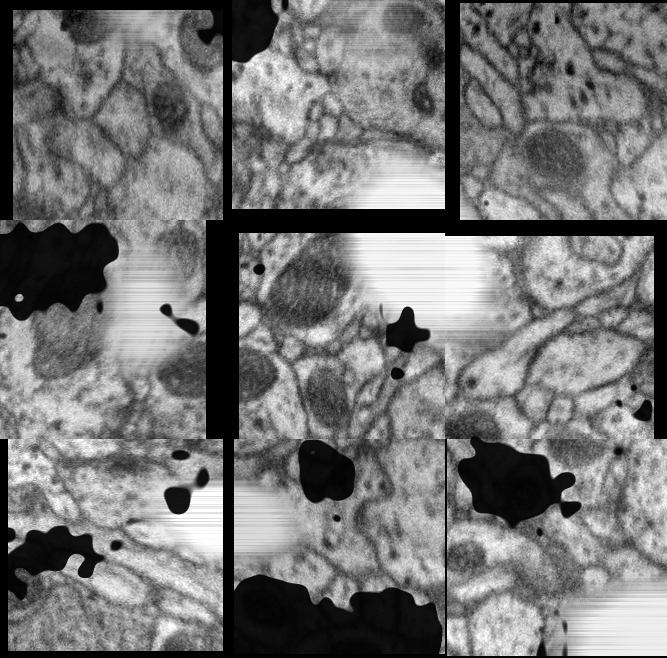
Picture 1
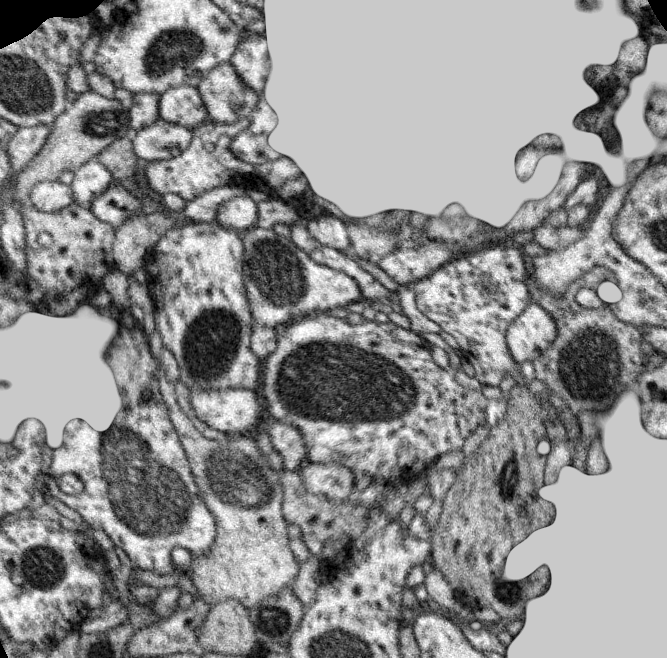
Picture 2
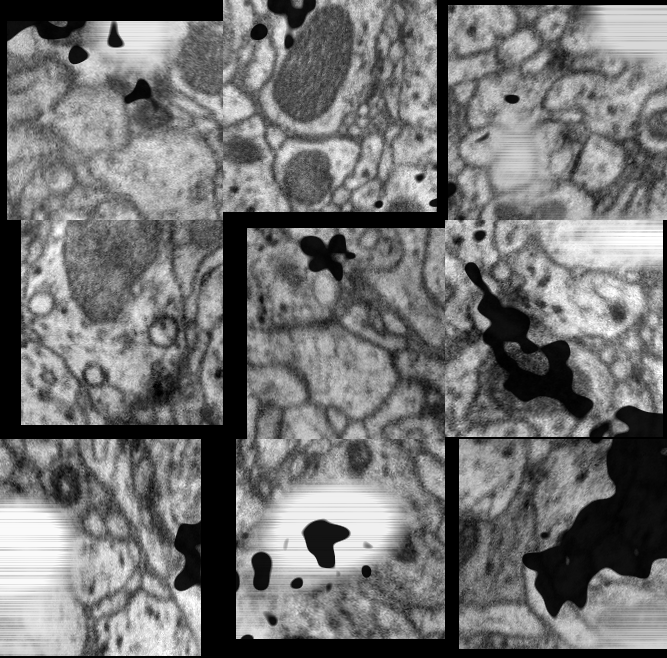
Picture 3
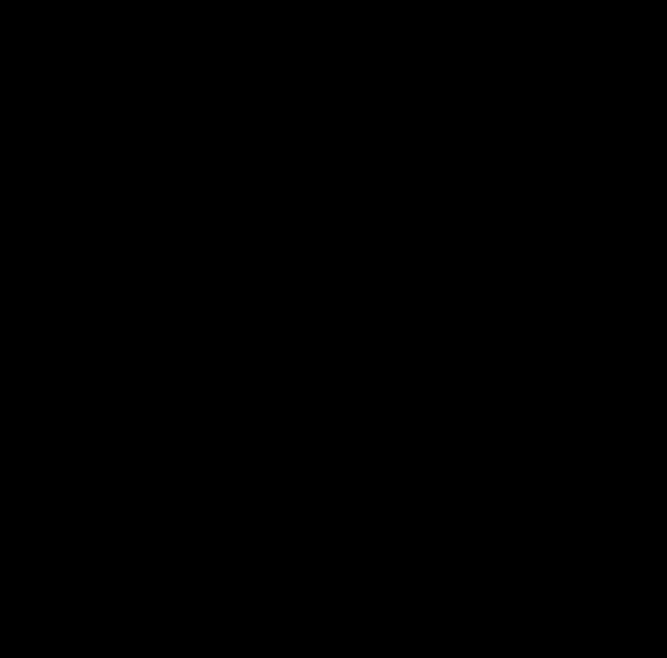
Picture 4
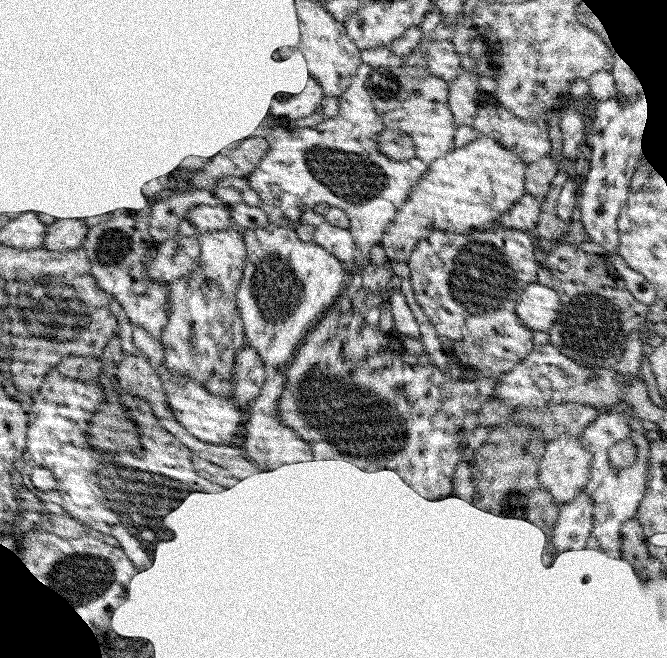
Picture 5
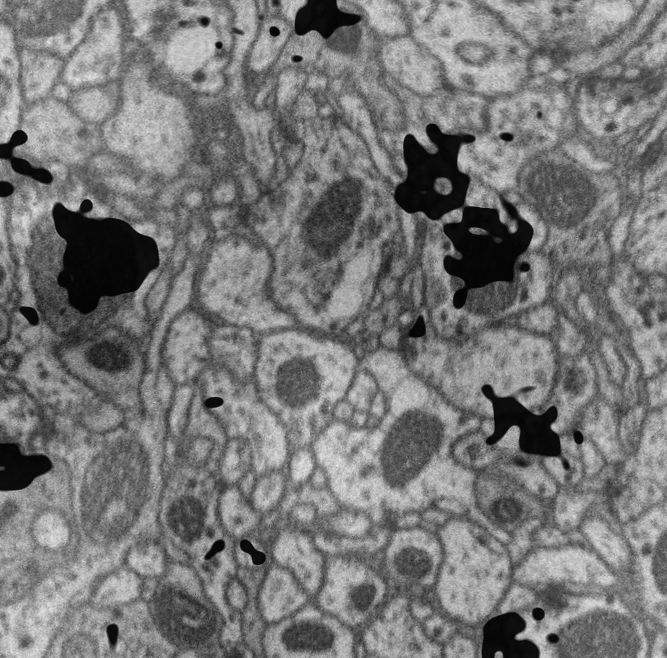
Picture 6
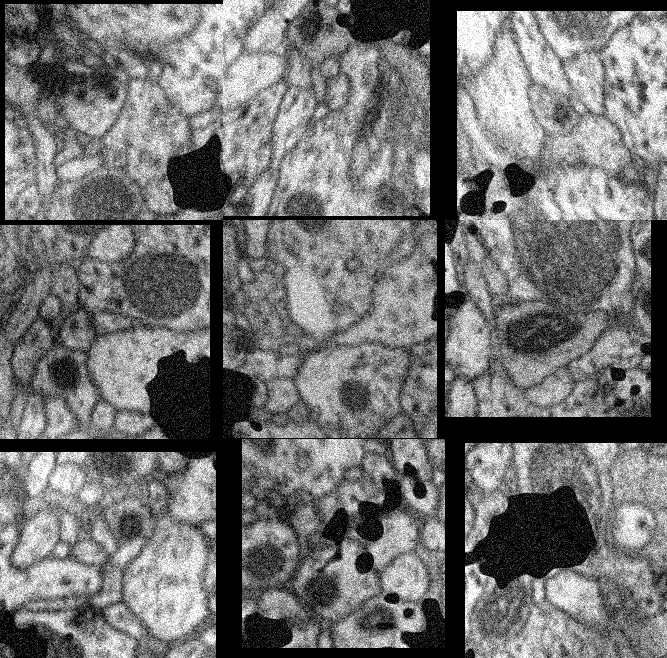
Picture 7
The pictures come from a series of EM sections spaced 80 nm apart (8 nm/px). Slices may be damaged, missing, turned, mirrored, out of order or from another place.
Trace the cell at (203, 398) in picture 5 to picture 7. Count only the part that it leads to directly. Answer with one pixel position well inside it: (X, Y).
(469, 350)

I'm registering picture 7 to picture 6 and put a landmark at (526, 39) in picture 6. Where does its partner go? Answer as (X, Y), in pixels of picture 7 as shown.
(169, 51)

